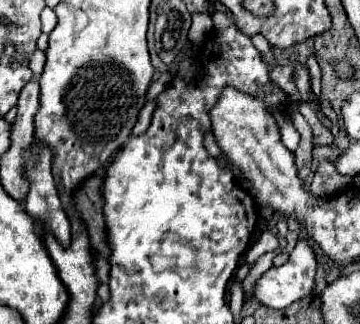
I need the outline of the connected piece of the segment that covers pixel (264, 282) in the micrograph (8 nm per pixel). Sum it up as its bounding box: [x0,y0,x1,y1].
[255,240,317,308]

